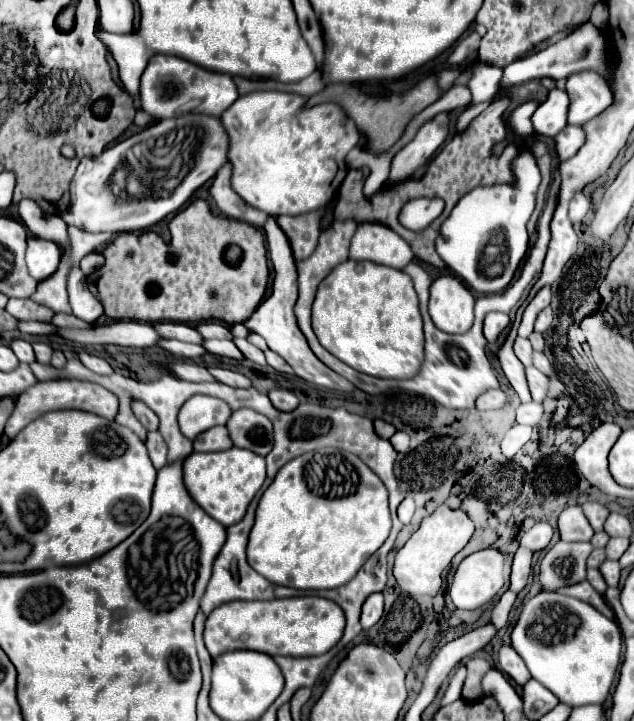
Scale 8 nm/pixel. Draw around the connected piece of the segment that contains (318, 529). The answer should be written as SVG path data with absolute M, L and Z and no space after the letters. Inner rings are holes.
M322 448L290 460L288 466L280 468L274 482L262 494L256 510L256 524L250 532L248 562L272 584L298 590L330 590L348 584L356 576L358 568L384 544L390 528L392 518L384 482L380 482L358 456L336 448ZM314 454L318 454L318 464L324 466L324 472L318 474L316 480L316 494L308 488L308 464Z

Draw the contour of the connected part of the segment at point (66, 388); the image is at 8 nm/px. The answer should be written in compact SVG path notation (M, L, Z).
M48 380L48 382L36 382L32 388L28 388L28 390L24 390L20 394L20 398L16 402L16 408L14 408L14 412L12 412L12 416L10 416L8 424L6 424L4 434L8 438L14 438L22 428L26 428L38 416L42 416L46 412L52 412L52 410L68 410L68 408L92 412L96 416L114 420L116 414L118 414L118 408L120 408L120 400L118 400L116 394L112 394L110 390L106 390L104 386L94 384L94 382L82 382L82 380Z

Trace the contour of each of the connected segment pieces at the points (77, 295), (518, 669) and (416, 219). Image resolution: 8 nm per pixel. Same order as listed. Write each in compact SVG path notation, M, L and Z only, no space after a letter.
M70 266L70 272L68 272L68 294L70 294L70 306L72 306L72 314L74 316L94 324L104 314L104 306L86 288L86 276L78 266Z
M502 646L498 652L498 662L502 672L506 672L510 678L514 678L520 686L524 686L532 676L524 664L524 660L520 658L520 654L512 648L512 646Z
M440 198L413 199L402 208L400 224L410 230L422 230L437 218L444 209L444 201Z

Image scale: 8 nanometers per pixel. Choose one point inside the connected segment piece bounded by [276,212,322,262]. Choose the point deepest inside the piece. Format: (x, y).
(302, 231)

